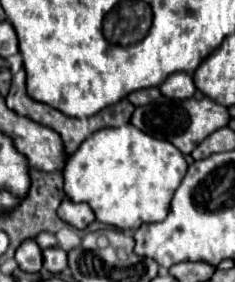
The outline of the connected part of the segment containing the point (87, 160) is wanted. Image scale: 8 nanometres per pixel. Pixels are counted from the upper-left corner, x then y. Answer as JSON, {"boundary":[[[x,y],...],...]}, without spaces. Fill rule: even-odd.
{"boundary":[[[132,124],[94,132],[64,166],[64,192],[72,202],[86,202],[102,224],[136,230],[148,222],[162,222],[186,174],[182,152],[166,140],[152,138]]]}

